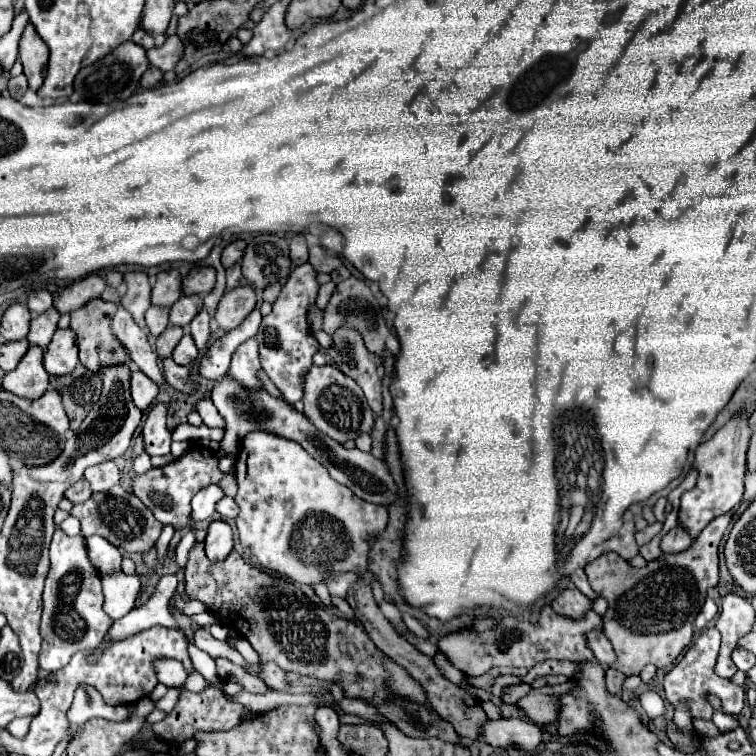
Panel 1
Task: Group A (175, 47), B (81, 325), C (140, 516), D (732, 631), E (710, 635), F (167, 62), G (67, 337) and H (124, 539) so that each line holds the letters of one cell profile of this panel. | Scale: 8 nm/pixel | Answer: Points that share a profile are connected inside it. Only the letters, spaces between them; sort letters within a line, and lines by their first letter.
A F
B
C H
D
E
G

